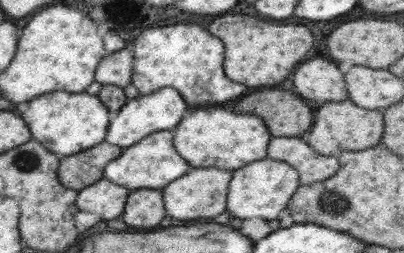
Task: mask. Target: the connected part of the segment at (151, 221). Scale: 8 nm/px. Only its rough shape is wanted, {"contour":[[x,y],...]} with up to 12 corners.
{"contour":[[136,189],[127,201],[123,221],[151,229],[165,217],[163,195]]}

